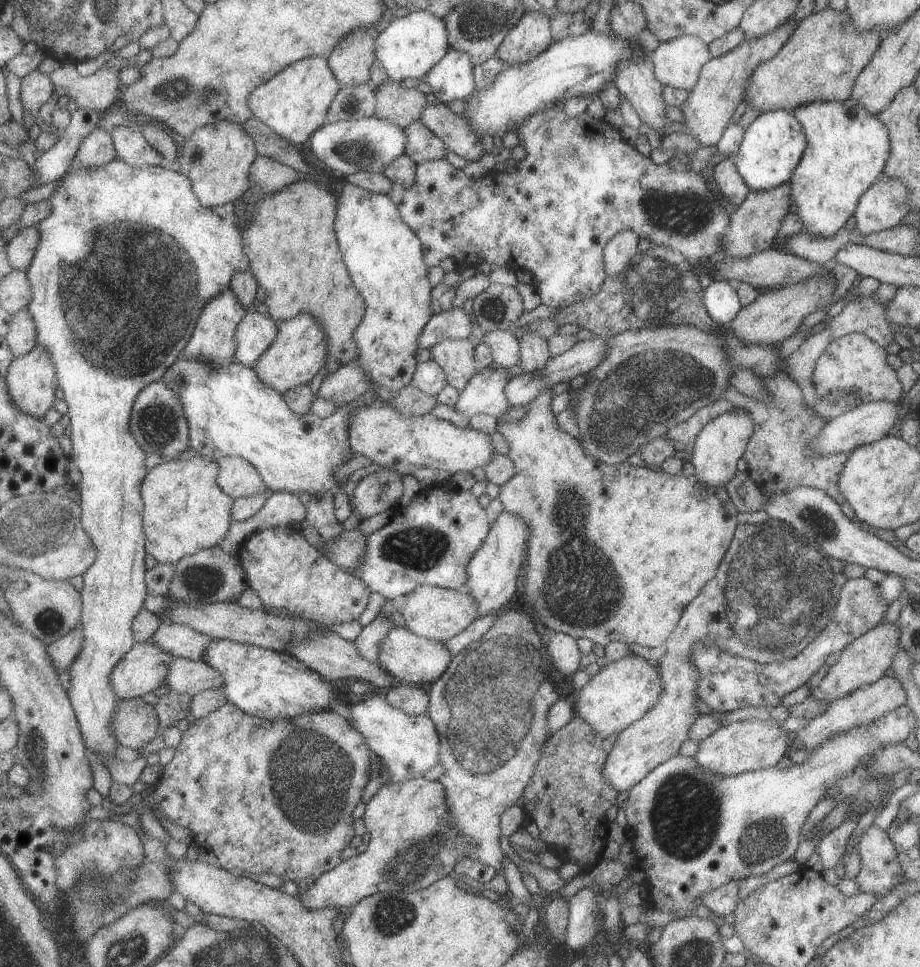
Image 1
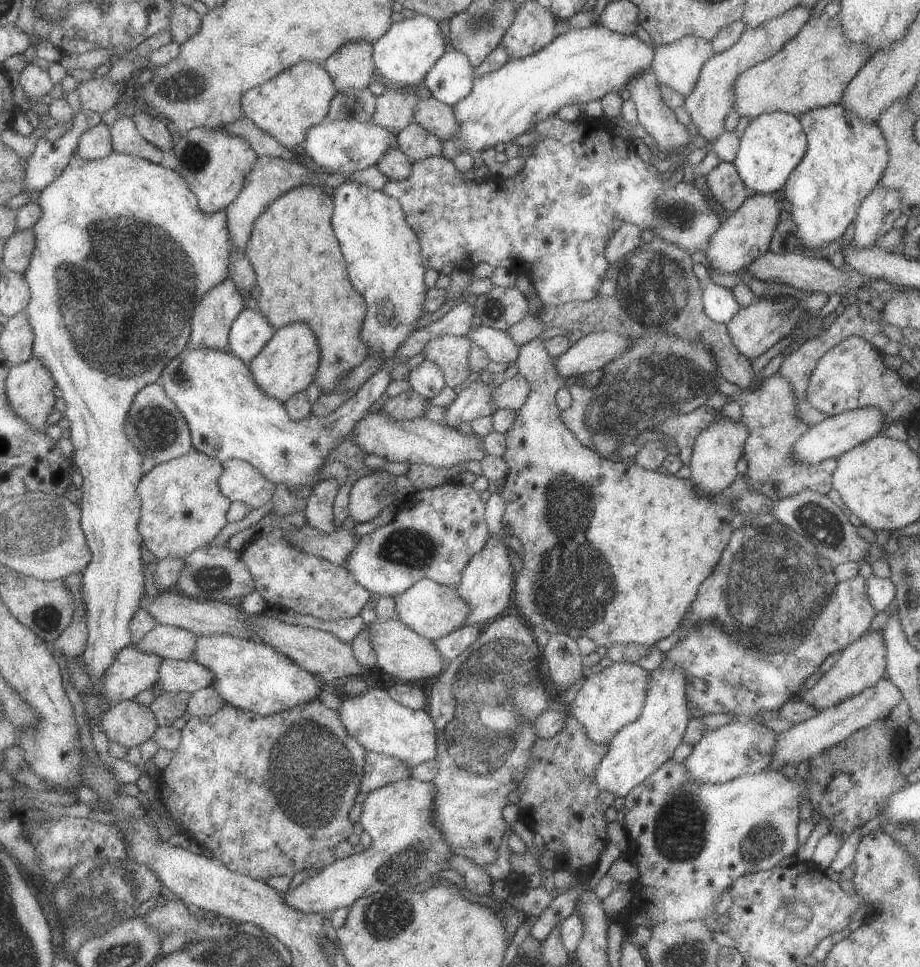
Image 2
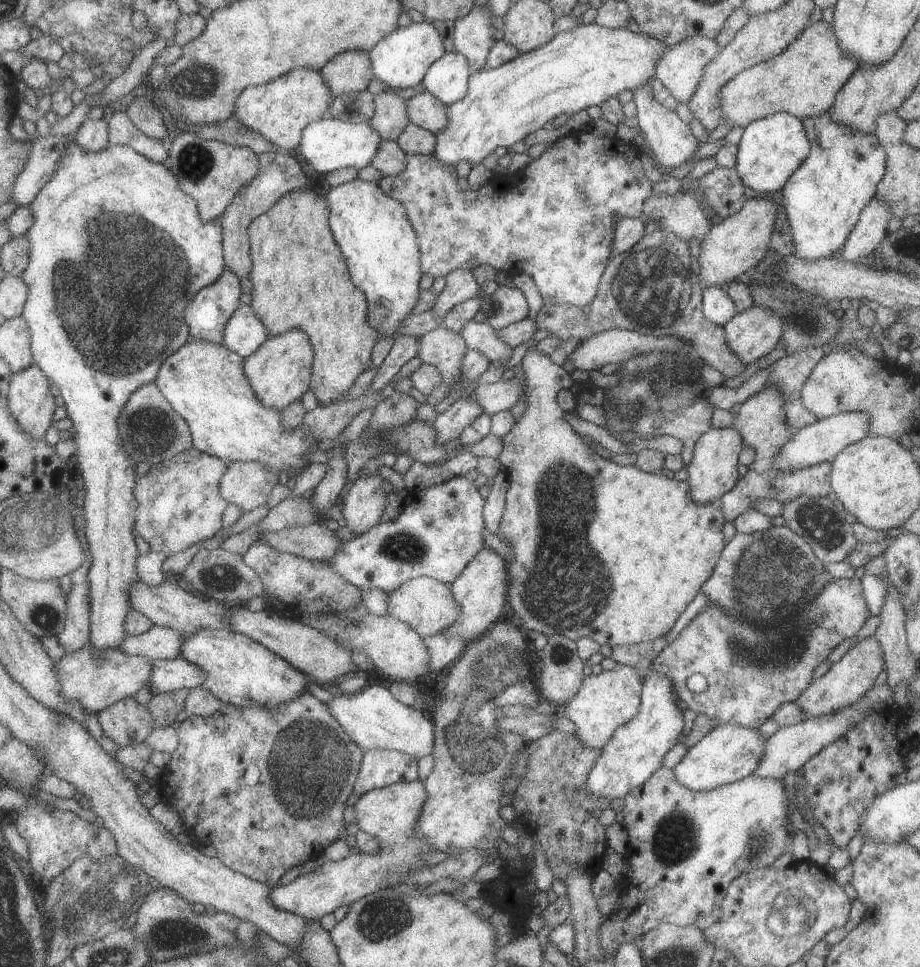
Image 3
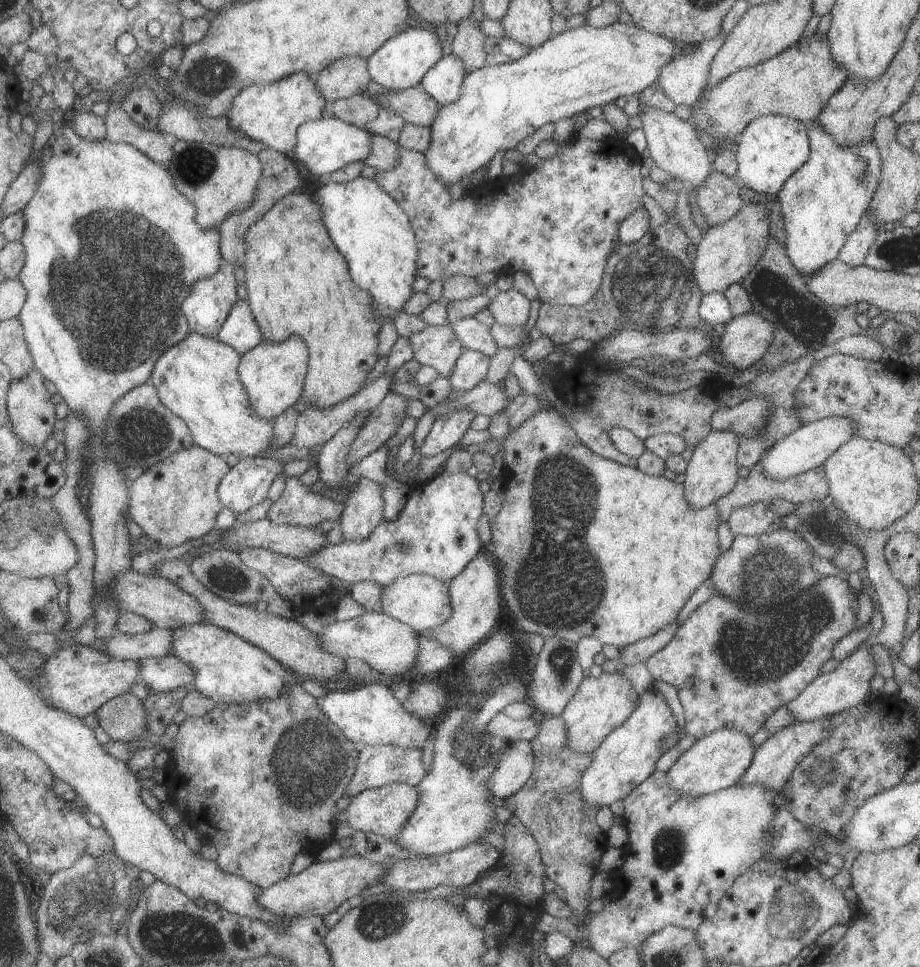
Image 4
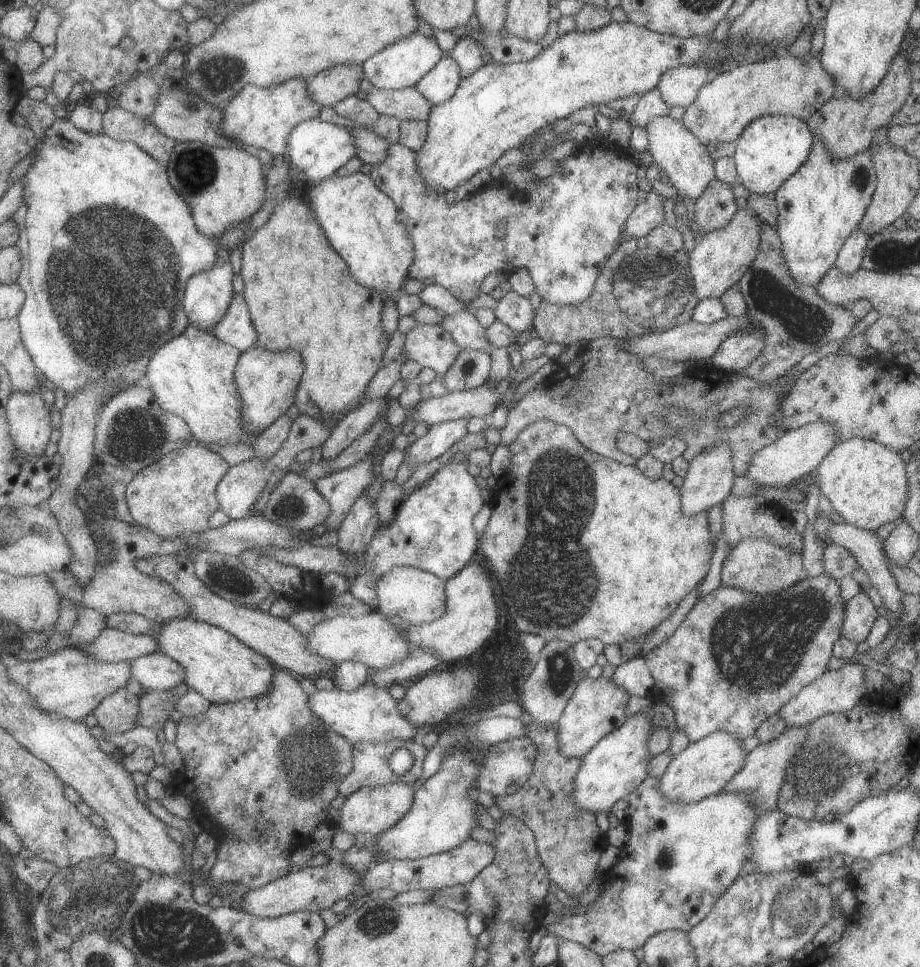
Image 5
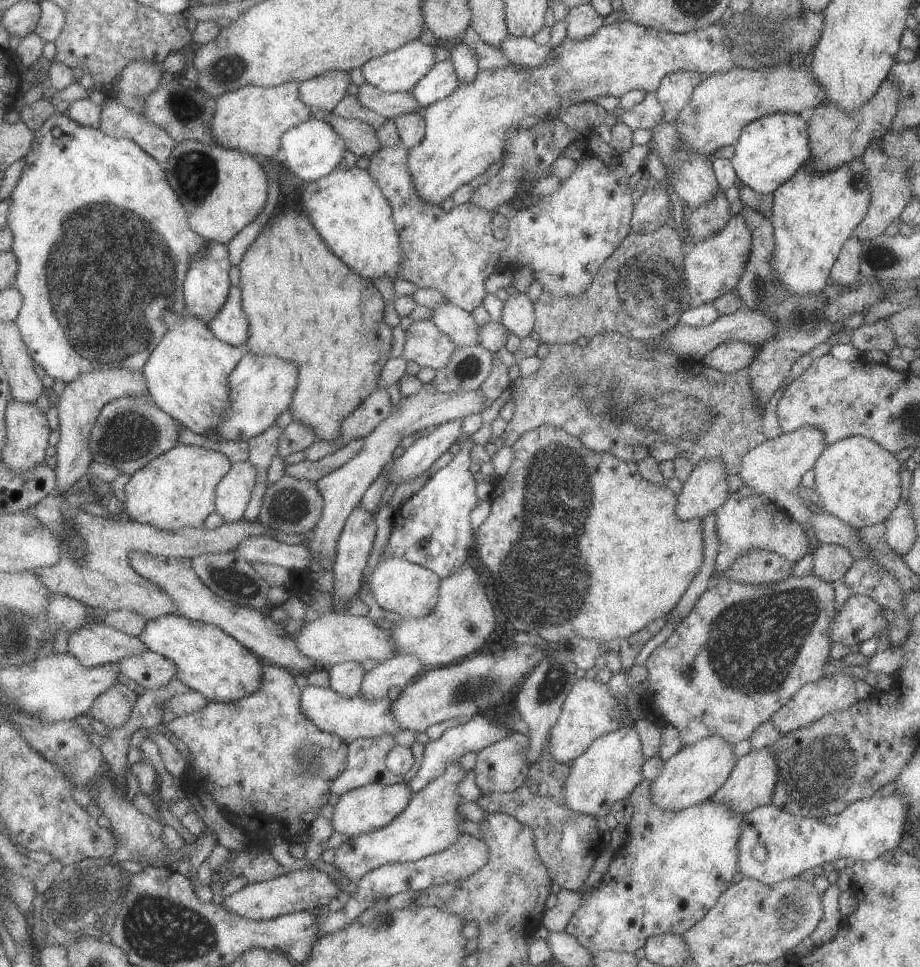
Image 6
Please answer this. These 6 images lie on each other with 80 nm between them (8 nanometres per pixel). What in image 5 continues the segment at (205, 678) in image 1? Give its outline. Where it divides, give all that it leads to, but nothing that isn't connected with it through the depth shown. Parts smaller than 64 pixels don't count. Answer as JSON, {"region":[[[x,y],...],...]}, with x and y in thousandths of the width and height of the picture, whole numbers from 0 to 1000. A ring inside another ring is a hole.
{"region":[[[176,674],[141,685],[146,701],[160,715],[182,715],[201,705],[200,690]]]}

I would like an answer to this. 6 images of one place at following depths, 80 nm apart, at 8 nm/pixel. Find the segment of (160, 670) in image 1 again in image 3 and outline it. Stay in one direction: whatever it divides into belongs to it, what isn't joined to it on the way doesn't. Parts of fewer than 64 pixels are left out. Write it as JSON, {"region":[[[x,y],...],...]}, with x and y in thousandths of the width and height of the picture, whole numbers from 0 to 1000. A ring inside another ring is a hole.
{"region":[[[100,668],[87,673],[73,674],[62,686],[68,717],[78,725],[87,724],[97,737],[113,735],[130,724],[147,720],[154,711],[163,711],[167,683],[142,678],[129,670],[104,673]]]}

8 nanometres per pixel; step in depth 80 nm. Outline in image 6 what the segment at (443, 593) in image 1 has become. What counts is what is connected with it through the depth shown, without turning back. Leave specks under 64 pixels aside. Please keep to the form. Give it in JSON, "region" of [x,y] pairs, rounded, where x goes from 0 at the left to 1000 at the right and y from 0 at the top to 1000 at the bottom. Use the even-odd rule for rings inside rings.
{"region":[[[415,578],[404,593],[401,608],[409,623],[418,631],[430,633],[439,640],[464,638],[476,625],[479,598],[460,585],[439,578]]]}

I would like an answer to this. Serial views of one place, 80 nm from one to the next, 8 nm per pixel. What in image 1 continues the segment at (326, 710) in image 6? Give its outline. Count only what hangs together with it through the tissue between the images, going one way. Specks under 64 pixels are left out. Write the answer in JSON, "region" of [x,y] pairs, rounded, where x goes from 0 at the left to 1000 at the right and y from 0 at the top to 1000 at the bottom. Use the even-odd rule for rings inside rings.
{"region":[[[405,715],[398,724],[378,729],[383,753],[391,757],[405,781],[417,786],[424,794],[426,805],[422,810],[452,806],[454,800],[472,794],[478,788],[478,761],[467,740],[446,740],[443,736],[428,732],[418,718]]]}

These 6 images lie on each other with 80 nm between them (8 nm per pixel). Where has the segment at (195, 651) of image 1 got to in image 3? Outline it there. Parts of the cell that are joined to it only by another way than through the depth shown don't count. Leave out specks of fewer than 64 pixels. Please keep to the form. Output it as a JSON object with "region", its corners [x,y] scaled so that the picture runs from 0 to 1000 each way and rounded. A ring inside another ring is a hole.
{"region":[[[167,646],[164,653],[155,657],[139,658],[129,669],[142,678],[157,678],[161,681],[191,681],[197,679],[197,667],[200,657],[184,648]]]}

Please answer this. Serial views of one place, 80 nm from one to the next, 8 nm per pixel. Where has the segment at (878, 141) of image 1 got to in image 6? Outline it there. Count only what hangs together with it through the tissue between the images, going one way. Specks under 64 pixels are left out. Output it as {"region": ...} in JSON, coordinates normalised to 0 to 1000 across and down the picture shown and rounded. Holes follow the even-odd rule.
{"region":[[[937,162],[898,178],[891,178],[885,169],[877,166],[861,184],[840,199],[840,220],[837,228],[841,235],[842,260],[838,270],[854,300],[870,306],[893,304],[915,254],[920,248],[929,244],[929,236],[941,223],[947,208],[947,192],[943,190],[945,174]]]}

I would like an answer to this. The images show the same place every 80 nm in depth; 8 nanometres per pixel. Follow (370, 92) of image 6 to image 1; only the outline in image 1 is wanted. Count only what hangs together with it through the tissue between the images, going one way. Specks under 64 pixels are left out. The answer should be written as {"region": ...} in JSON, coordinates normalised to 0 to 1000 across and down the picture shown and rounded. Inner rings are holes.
{"region":[[[478,105],[474,109],[463,108],[463,112],[459,114],[458,118],[457,126],[485,149],[488,157],[496,158],[508,168],[518,168],[527,161],[527,155],[523,143],[517,141],[517,137],[513,137],[511,128],[509,128],[504,121],[493,118],[485,108]]]}

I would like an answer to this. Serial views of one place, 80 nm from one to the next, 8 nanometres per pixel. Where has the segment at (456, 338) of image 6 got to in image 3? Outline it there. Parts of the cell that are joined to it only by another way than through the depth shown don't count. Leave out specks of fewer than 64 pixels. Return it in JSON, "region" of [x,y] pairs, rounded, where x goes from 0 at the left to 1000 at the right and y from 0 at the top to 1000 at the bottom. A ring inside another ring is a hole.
{"region":[[[511,331],[499,340],[499,345],[504,350],[509,361],[524,364],[533,374],[553,371],[559,364],[559,360],[552,358],[548,352],[543,352],[539,341],[529,334]]]}

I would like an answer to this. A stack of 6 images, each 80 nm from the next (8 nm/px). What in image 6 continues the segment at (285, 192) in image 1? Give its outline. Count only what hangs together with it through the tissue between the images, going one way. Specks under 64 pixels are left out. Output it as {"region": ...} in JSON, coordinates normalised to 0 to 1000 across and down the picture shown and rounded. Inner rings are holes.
{"region":[[[311,217],[304,223],[296,223],[286,237],[282,240],[278,247],[268,255],[264,268],[260,272],[261,294],[264,320],[271,331],[271,349],[266,358],[266,363],[280,368],[301,368],[309,372],[317,372],[326,381],[326,391],[323,391],[323,400],[318,407],[316,421],[318,434],[324,433],[330,438],[338,441],[347,455],[365,455],[372,435],[386,423],[393,418],[397,412],[400,412],[411,402],[411,392],[414,381],[425,370],[424,361],[426,358],[426,338],[417,331],[418,310],[411,297],[403,290],[398,290],[387,280],[383,279],[373,269],[367,267],[350,248],[348,242],[335,222],[322,217]]]}

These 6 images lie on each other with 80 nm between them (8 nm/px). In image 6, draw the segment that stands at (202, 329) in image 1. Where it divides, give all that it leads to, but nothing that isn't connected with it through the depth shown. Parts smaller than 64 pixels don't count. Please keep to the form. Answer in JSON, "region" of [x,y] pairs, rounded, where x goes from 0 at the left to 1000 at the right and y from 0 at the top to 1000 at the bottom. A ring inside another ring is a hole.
{"region":[[[226,249],[223,264],[208,269],[208,275],[200,291],[202,324],[226,335],[239,323],[251,297],[250,285],[248,284],[250,276],[247,253],[237,249]]]}

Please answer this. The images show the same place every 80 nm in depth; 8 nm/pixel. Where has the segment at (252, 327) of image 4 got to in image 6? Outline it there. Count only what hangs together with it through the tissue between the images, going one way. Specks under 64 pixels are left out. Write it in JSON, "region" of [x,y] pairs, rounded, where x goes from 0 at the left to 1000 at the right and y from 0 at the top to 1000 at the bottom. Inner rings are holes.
{"region":[[[250,297],[243,316],[225,336],[237,352],[266,360],[271,349],[271,331],[264,320],[261,297]]]}

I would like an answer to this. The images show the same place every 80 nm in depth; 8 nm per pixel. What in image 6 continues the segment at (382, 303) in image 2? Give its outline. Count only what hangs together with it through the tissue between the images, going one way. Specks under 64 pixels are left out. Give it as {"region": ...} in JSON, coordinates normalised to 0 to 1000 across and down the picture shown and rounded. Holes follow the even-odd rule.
{"region":[[[388,172],[377,176],[365,174],[353,183],[336,188],[328,200],[328,211],[330,220],[335,222],[354,254],[383,279],[403,291],[413,286],[424,286],[428,292],[433,289],[433,279],[440,261],[436,255],[436,246],[427,226],[424,208],[417,203],[413,191],[401,177]]]}

